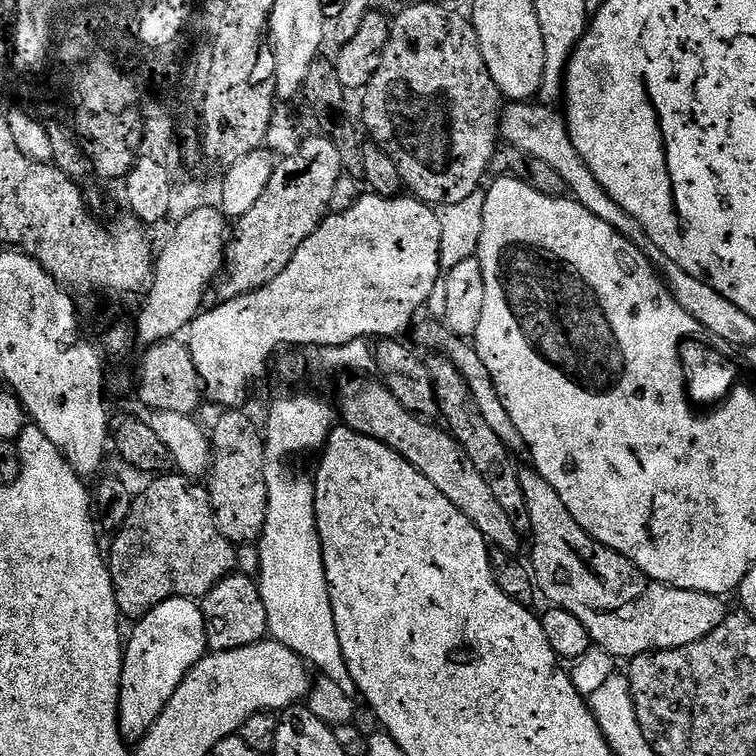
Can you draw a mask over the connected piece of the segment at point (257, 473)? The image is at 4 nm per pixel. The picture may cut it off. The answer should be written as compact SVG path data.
M224 410L219 413L216 425L210 428L214 463L206 476L208 497L212 500L218 530L231 544L255 544L266 526L268 487L264 432L244 413L244 410Z

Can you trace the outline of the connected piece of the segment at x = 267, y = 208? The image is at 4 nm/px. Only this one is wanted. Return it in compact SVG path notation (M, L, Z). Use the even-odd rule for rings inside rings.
M309 135L298 151L285 155L276 165L270 186L262 190L262 198L258 198L258 202L254 202L254 206L250 206L250 210L246 210L246 214L242 214L231 229L228 246L224 249L224 271L214 288L217 297L220 300L238 298L266 286L266 282L274 282L274 278L290 266L290 258L298 254L298 246L302 246L302 242L306 242L306 238L310 238L310 234L314 234L314 230L318 230L318 226L329 216L334 185L343 175L342 154L338 154L338 146L334 146L327 135Z

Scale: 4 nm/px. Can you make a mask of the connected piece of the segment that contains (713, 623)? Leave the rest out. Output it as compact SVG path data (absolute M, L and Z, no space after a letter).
M525 467L520 474L522 494L526 494L526 510L530 514L530 537L532 536L532 564L530 571L536 581L541 597L549 601L549 605L566 610L586 626L593 645L605 648L617 658L631 658L641 656L647 652L664 652L668 648L690 646L690 642L698 642L706 638L728 615L729 609L724 609L725 601L718 596L711 596L705 592L682 590L657 580L651 580L638 566L634 566L625 556L602 546L578 522L574 522L574 514L566 510L566 502L542 478L535 467Z

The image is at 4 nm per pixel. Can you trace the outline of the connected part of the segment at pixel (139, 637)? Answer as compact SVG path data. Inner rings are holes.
M175 596L135 621L132 637L127 637L120 679L120 734L125 741L138 742L166 710L174 690L209 651L204 609L195 599Z

